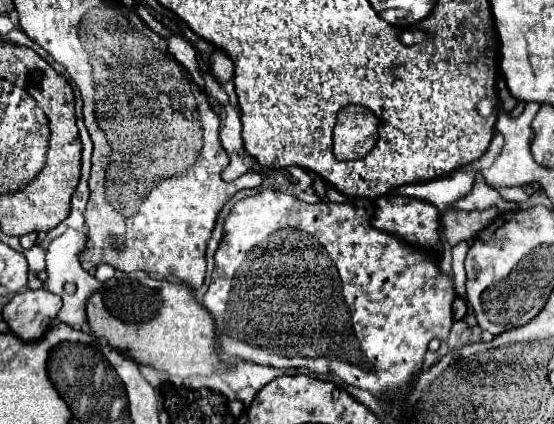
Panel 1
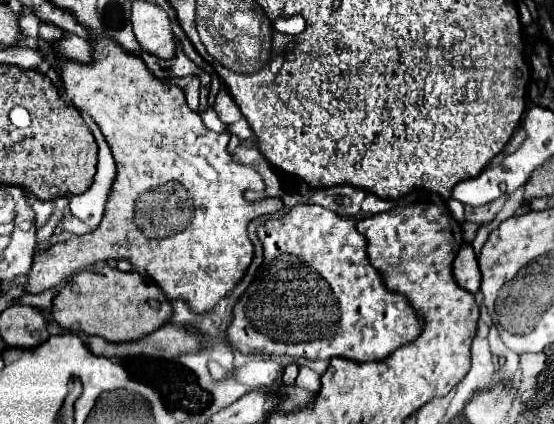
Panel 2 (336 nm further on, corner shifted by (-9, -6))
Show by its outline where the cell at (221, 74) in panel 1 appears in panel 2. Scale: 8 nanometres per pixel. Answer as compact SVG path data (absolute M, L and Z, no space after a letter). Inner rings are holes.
M222 87L220 93L216 95L214 111L218 113L218 117L220 117L226 125L232 125L232 123L236 123L238 119L242 119L242 111L240 111L240 107L236 105L236 101L232 99L232 95L228 93L226 87Z

